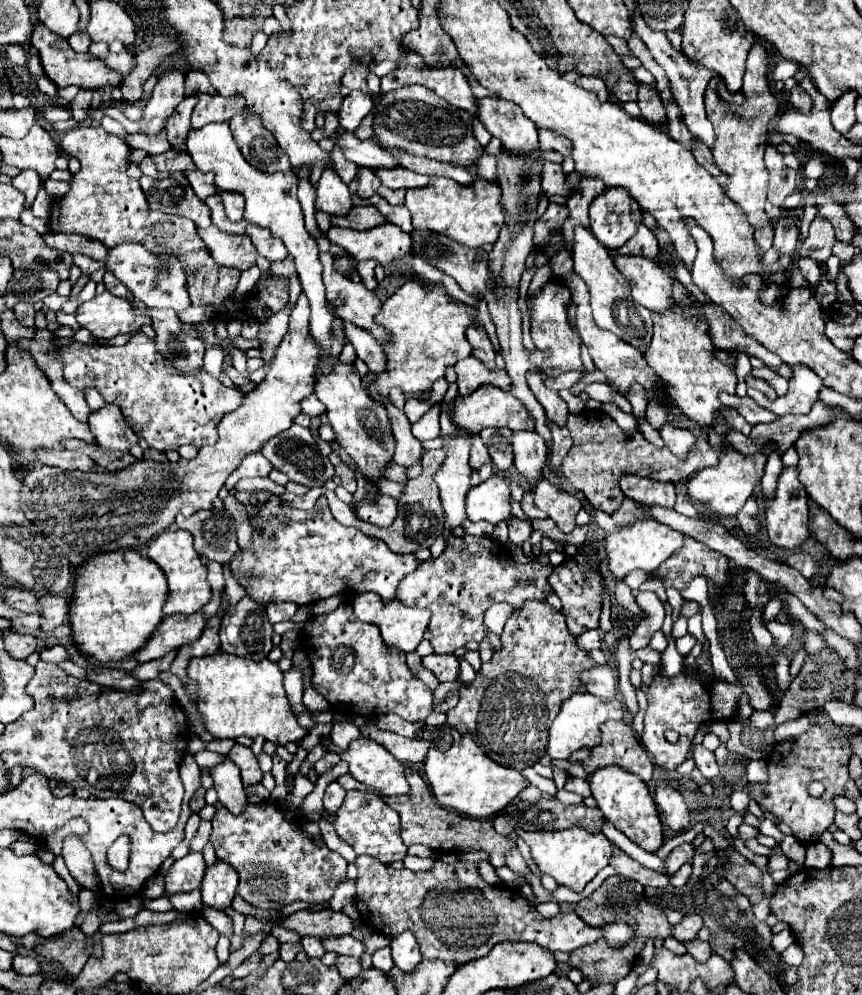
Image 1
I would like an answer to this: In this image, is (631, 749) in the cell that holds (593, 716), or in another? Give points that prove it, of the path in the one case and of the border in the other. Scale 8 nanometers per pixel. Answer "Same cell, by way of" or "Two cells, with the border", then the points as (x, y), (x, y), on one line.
Two cells, with the border (569, 760), (576, 751), (594, 748), (600, 744), (601, 727), (605, 722), (624, 721), (626, 719)

